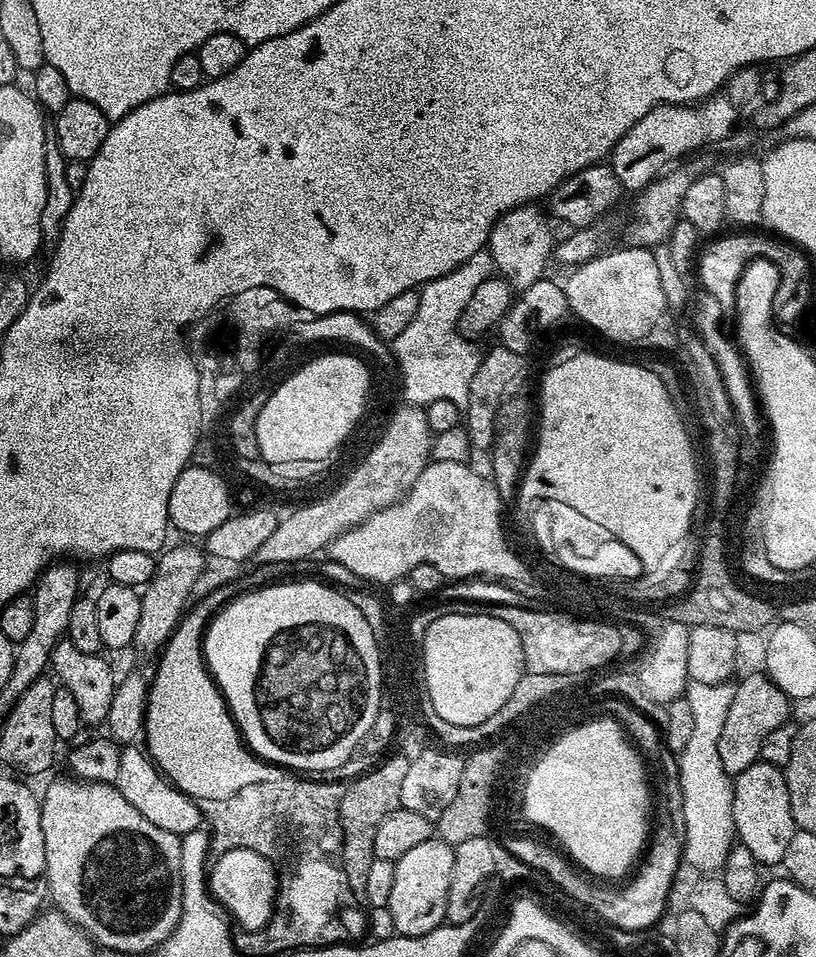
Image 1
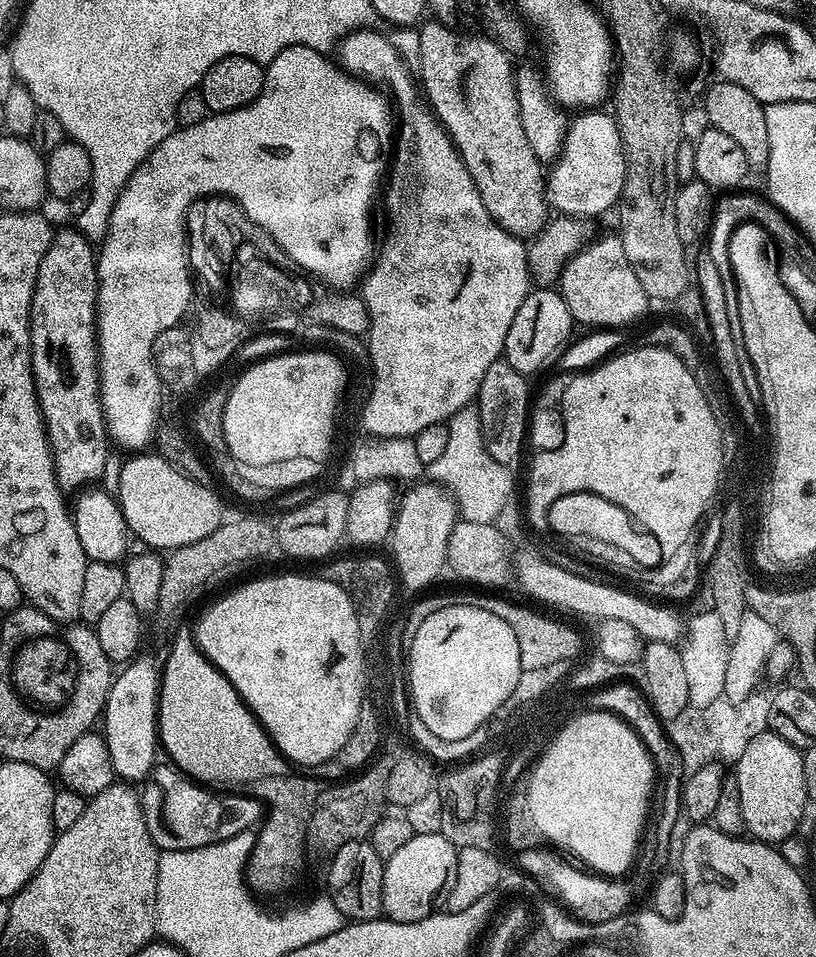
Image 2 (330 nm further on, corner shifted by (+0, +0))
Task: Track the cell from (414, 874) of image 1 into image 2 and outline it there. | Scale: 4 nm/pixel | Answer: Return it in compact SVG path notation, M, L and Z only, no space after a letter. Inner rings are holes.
M439 832L421 836L413 834L410 842L406 842L406 846L402 846L402 850L398 850L398 854L394 854L385 863L382 882L383 915L399 924L418 922L433 915L452 888L457 851Z

